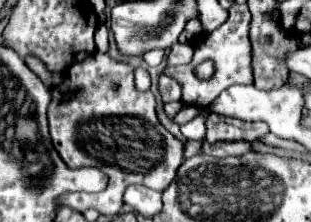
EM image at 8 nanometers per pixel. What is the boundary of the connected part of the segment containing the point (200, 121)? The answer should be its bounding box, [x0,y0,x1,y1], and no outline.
[180,107,210,141]

